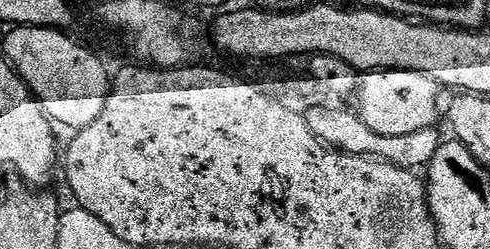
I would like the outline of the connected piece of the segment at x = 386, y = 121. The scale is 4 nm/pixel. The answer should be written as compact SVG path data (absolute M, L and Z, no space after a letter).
M393 68L383 72L365 72L359 77L354 95L354 108L362 122L377 134L411 134L418 130L426 130L437 123L436 91L436 80L427 76L425 72Z

